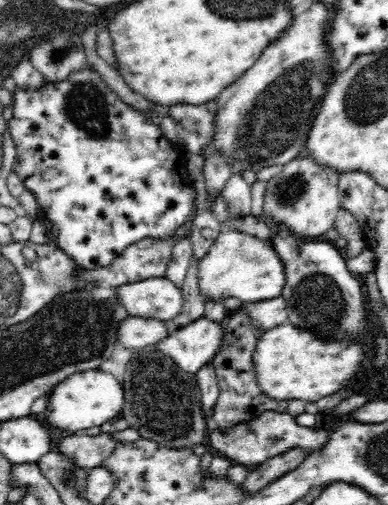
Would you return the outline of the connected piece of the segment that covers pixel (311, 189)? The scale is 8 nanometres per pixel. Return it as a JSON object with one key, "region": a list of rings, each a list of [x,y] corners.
{"region":[[[307,154],[282,165],[282,172],[266,182],[263,216],[271,221],[280,221],[288,229],[307,239],[322,239],[333,228],[340,212],[339,173],[330,166],[321,166]]]}

